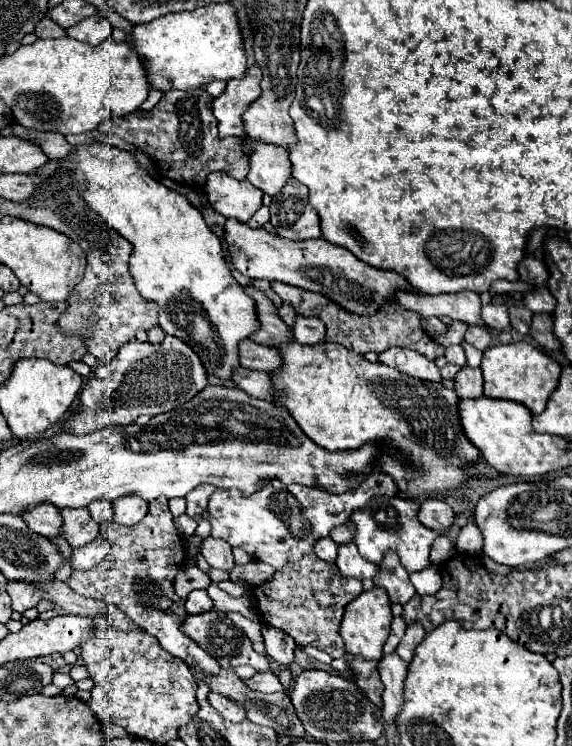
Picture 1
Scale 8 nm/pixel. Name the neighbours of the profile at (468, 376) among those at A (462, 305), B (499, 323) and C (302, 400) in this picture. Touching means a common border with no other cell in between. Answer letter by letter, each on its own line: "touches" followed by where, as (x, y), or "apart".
A: apart
B: apart
C: touches (457, 394)

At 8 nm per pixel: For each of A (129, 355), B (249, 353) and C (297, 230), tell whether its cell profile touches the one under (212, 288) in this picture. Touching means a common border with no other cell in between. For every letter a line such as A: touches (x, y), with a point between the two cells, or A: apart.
A: touches (193, 350)
B: touches (239, 350)
C: apart

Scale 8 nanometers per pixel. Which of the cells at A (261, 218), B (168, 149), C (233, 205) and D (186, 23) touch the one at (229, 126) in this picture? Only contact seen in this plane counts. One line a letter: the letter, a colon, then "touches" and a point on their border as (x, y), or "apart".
A: apart
B: touches (216, 125)
C: apart
D: touches (238, 77)

